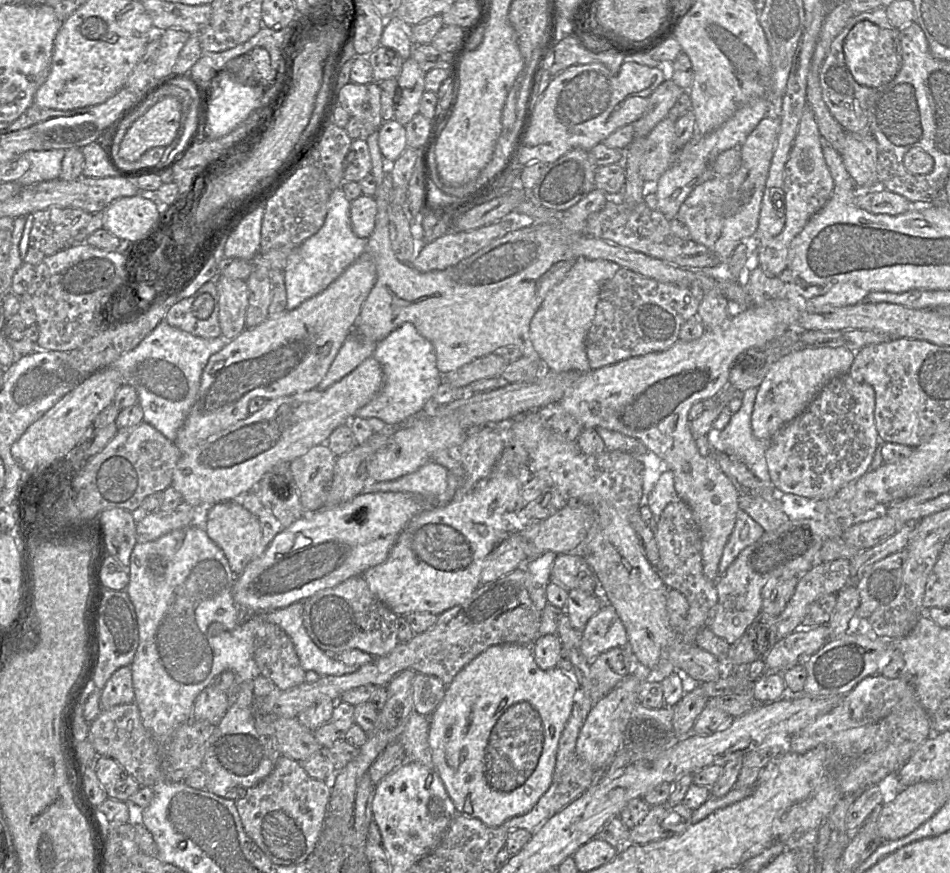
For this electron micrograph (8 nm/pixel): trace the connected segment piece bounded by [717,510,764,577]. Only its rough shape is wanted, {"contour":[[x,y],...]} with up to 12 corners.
{"contour":[[738,510],[733,531],[723,548],[717,576],[723,576],[739,553],[764,530]]}

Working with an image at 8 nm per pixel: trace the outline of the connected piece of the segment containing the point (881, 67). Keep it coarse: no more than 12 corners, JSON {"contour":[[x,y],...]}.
{"contour":[[870,21],[847,35],[855,81],[878,88],[901,67],[901,45]]}

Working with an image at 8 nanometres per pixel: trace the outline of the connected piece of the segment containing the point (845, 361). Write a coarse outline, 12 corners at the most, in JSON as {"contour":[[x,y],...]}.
{"contour":[[806,347],[772,364],[751,430],[770,441],[855,353]]}

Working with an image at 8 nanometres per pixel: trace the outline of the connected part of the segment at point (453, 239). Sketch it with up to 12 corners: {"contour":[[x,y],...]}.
{"contour":[[514,210],[469,231],[450,230],[421,244],[411,265],[446,269],[494,239],[534,224]]}

